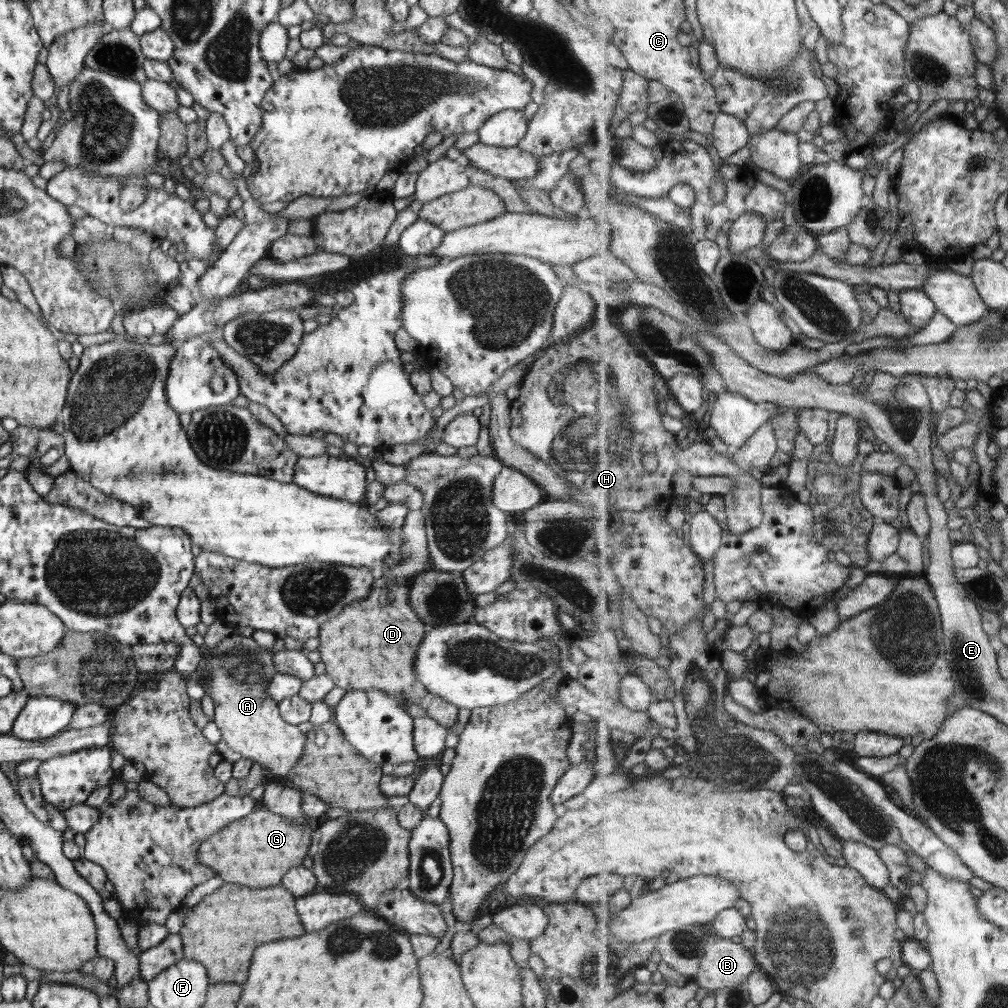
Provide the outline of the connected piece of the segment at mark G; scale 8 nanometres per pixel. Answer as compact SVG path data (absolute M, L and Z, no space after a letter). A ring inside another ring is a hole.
M258 810L220 828L208 836L198 850L198 861L212 867L223 882L232 882L246 888L266 888L280 884L290 868L303 866L312 840L315 820L309 824L294 825L288 819L270 811Z

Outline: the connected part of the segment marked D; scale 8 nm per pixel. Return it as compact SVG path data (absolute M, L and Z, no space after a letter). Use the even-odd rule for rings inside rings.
M375 575L368 596L362 600L352 602L344 608L342 614L336 618L328 618L320 624L318 637L320 640L318 651L324 662L328 676L332 677L335 686L350 690L382 690L400 698L409 704L420 706L424 704L428 689L420 683L420 679L414 675L414 662L418 654L418 644L422 642L425 632L429 629L420 621L420 617L414 613L408 602L409 582L406 578L388 578Z

